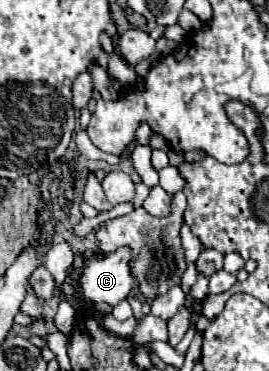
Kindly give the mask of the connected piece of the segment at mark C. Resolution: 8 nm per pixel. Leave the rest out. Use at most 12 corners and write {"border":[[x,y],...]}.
{"border":[[133,250],[89,260],[79,292],[89,302],[119,304],[137,286]]}

